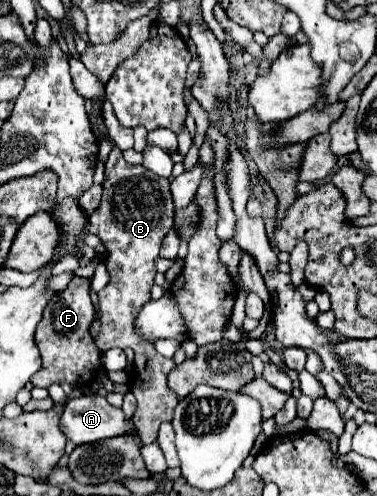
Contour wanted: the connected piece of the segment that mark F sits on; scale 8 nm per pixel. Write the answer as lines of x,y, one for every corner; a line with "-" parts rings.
73,278
69,286
55,294
45,312
41,322
35,330
35,344
41,352
43,366
41,370
31,378
33,386
49,388
51,384
79,384
87,386
95,380
97,370
101,366
101,352
97,350
97,344
93,342
89,334
89,326
93,322
93,304
89,298
89,284
87,278

